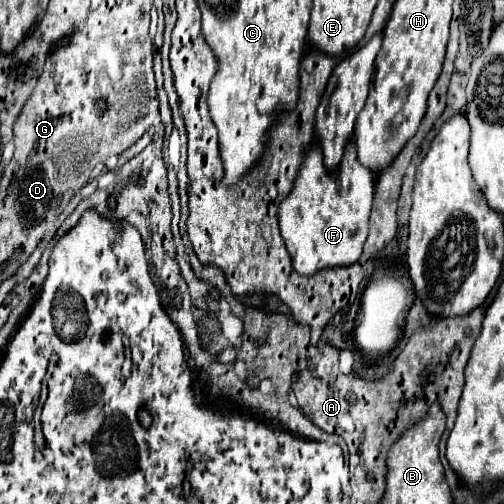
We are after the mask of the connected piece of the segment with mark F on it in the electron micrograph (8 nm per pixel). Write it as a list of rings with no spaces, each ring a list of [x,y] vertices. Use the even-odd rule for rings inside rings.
[[[353,140],[347,142],[343,162],[333,172],[325,168],[319,144],[307,148],[295,186],[279,206],[281,236],[293,258],[293,268],[299,274],[313,276],[323,268],[353,264],[361,258],[367,238],[373,190],[375,174],[357,162],[357,148]]]

